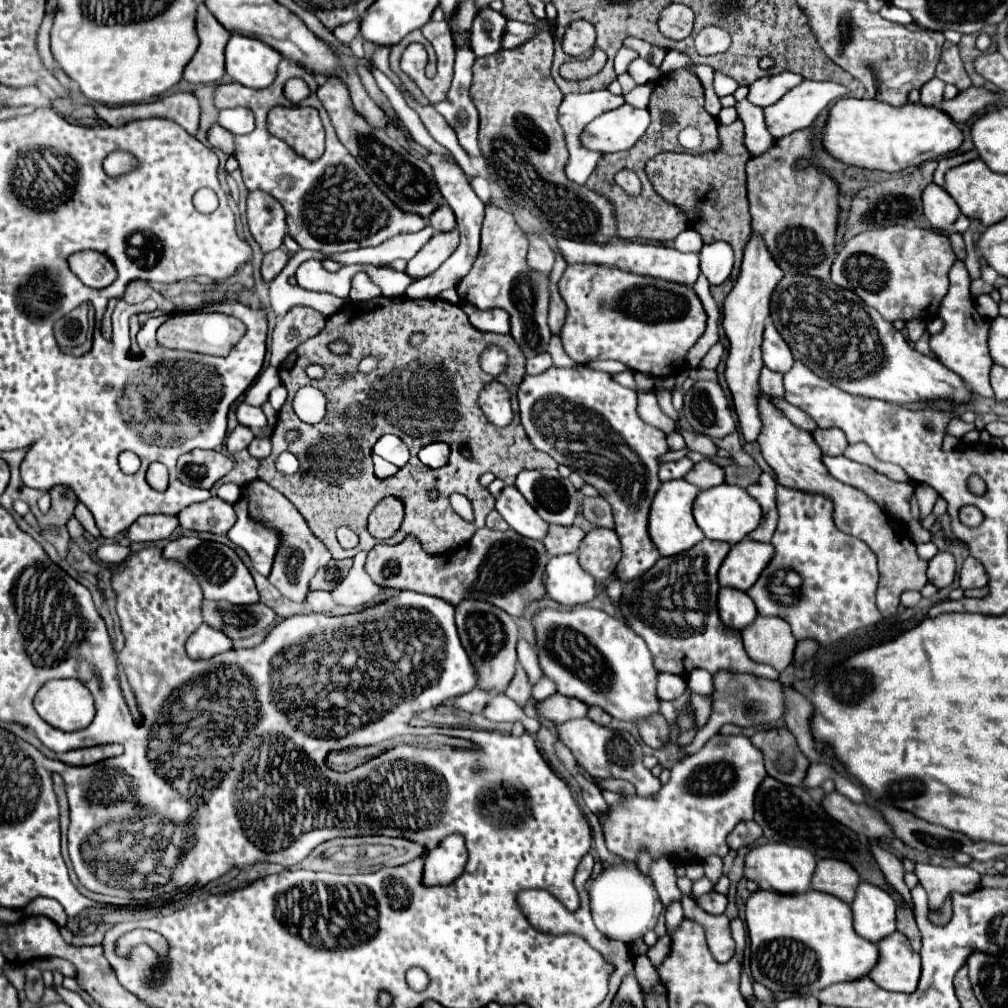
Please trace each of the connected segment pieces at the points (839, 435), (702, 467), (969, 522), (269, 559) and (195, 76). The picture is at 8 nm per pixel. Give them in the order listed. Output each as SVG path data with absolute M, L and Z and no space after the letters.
M817 428L817 432L813 432L813 438L819 442L819 446L823 448L823 454L827 454L827 456L843 454L843 450L847 446L845 434L839 428L829 428L829 430Z
M701 460L685 476L685 480L691 482L691 484L695 484L695 486L699 486L701 490L707 490L707 488L723 484L725 482L725 472L723 472L723 468L719 464L711 462L711 460Z
M965 506L959 512L961 522L969 527L975 527L983 521L982 512L975 506Z
M245 498L235 502L235 512L237 512L237 522L227 532L229 540L233 544L241 546L249 554L249 558L253 562L253 568L259 574L269 576L275 554L281 546L279 534L273 528L267 528L265 524L253 520L249 516L249 504L247 504Z
M199 4L197 10L197 34L201 44L187 64L183 78L193 84L217 82L225 76L225 44L231 34L207 12L205 4Z

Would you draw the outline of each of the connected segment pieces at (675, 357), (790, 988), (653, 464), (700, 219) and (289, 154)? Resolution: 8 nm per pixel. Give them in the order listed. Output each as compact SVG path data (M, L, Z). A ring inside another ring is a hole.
M571 264L567 266L559 282L559 292L567 304L561 340L565 352L577 364L587 364L593 360L617 360L623 362L633 372L651 376L671 376L681 372L687 350L705 332L707 320L705 310L693 288L685 288L681 284L669 284L665 280L649 280L647 276L633 276L629 272L617 272L615 268L605 266ZM601 300L607 302L605 308L601 308Z
M757 890L747 900L751 972L773 992L819 994L829 984L867 976L879 958L877 944L853 930L851 906L825 892L779 894Z
M551 366L541 374L525 376L523 382L519 384L517 396L521 408L521 424L533 446L549 454L557 464L565 464L567 468L577 472L587 484L595 486L605 500L609 500L615 518L615 532L623 544L623 558L613 574L621 580L621 584L627 584L643 576L661 558L653 540L649 538L647 518L651 510L651 500L661 486L661 480L657 476L661 466L661 456L669 452L669 446L667 446L667 436L659 428L639 418L637 392L615 382L611 374L593 370L589 366L573 366L573 368Z
M735 120L729 126L719 126L719 142L721 142L719 148L713 150L713 152L701 152L701 154L665 152L665 154L657 154L655 158L651 158L647 162L645 172L647 172L655 192L665 202L669 202L669 204L673 204L673 206L677 206L679 210L685 212L687 226L691 224L691 228L701 234L705 244L713 244L713 242L719 242L719 240L731 244L731 248L735 252L735 268L733 268L733 282L735 282L739 278L739 272L741 272L741 258L743 258L745 244L751 238L751 214L749 214L747 184L745 184L745 162L751 158L751 154L745 148L745 142L743 142L743 122Z
M283 58L279 64L277 80L263 90L247 88L239 82L221 84L215 88L215 108L235 108L245 106L255 114L255 130L247 136L235 138L235 158L239 162L239 170L243 174L245 186L267 190L271 196L281 200L285 212L287 212L287 228L291 238L305 250L321 250L325 254L345 252L345 250L357 250L363 246L379 246L385 240L397 236L397 234L411 234L419 232L427 226L425 218L419 214L403 212L399 206L395 206L369 178L369 174L357 164L357 160L347 152L347 148L337 140L335 128L331 126L331 120L321 106L321 102L315 96L315 90L319 88L315 82L315 72L309 68L303 68L301 64ZM289 78L303 78L309 88L311 96L301 100L299 106L313 106L317 108L323 128L327 132L327 148L323 162L307 162L305 158L297 156L295 150L271 136L265 126L267 112L273 106L295 106L283 96L283 86Z

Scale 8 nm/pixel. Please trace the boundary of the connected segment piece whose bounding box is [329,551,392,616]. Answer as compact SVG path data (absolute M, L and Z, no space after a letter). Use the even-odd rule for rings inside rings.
M361 551L353 558L353 566L347 578L339 582L333 590L337 606L330 616L340 616L365 610L385 600L389 600L392 590L375 584L364 570L367 552Z

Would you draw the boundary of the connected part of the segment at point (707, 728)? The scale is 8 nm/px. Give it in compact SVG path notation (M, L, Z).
M719 670L713 674L713 712L709 716L709 722L697 730L695 738L691 744L683 746L683 754L695 754L711 736L719 732L723 724L737 724L737 726L757 726L757 724L767 724L773 720L783 718L783 690L777 680L767 680L755 674L741 674L741 672L729 672L729 670Z

